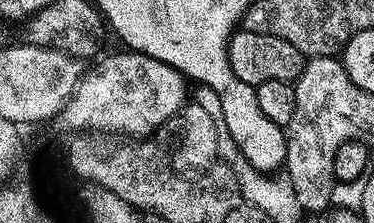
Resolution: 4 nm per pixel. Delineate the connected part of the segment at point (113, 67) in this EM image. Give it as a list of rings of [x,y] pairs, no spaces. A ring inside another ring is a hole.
[[[124,52],[105,58],[93,71],[86,73],[78,81],[77,91],[69,100],[69,105],[63,111],[63,118],[73,125],[73,128],[88,128],[93,132],[112,132],[118,136],[149,136],[152,130],[160,131],[171,116],[181,111],[187,102],[187,79],[184,74],[171,68],[165,62],[155,60],[146,54]]]

